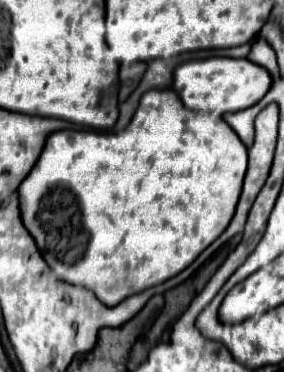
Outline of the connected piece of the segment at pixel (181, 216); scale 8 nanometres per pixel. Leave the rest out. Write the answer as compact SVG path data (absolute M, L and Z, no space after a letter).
M152 89L140 99L140 105L126 129L116 133L54 131L46 139L44 151L36 165L20 183L18 201L26 229L34 217L34 205L46 197L50 185L66 185L78 197L78 213L82 213L82 233L86 233L86 249L78 261L58 261L46 245L46 237L32 237L52 273L70 285L90 289L104 305L114 307L134 293L142 293L184 271L220 233L228 227L242 191L248 151L238 135L216 113L194 113L178 101L172 89Z

